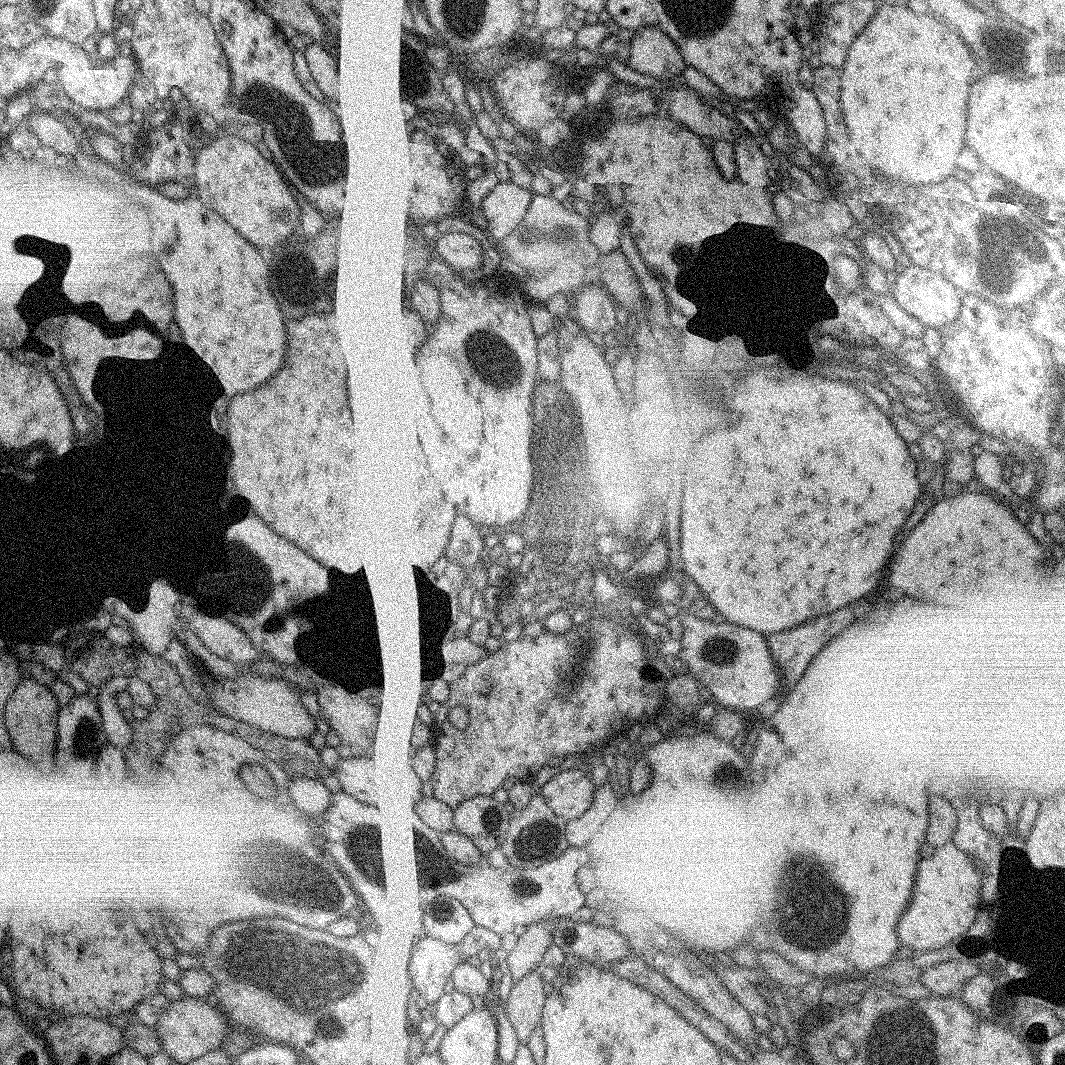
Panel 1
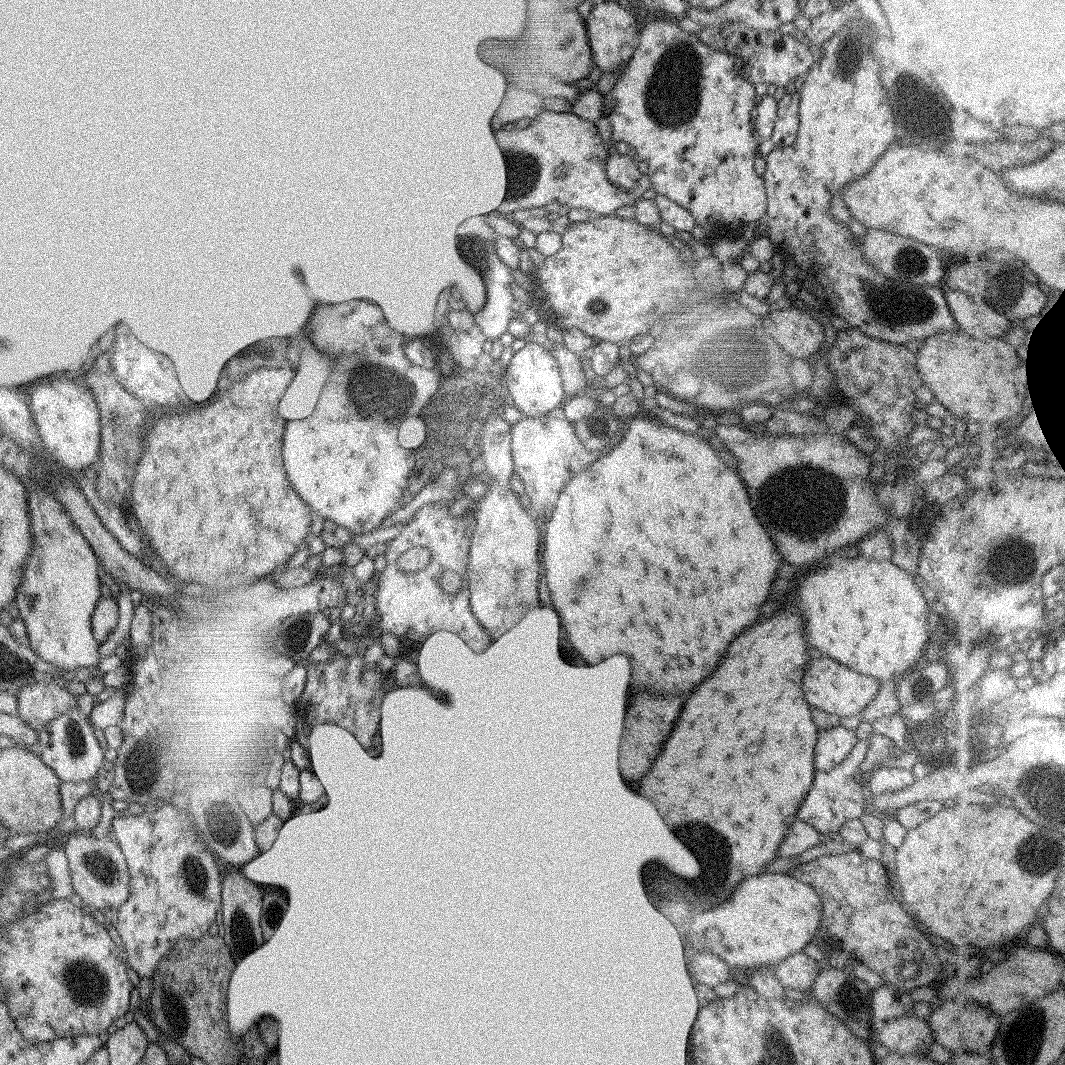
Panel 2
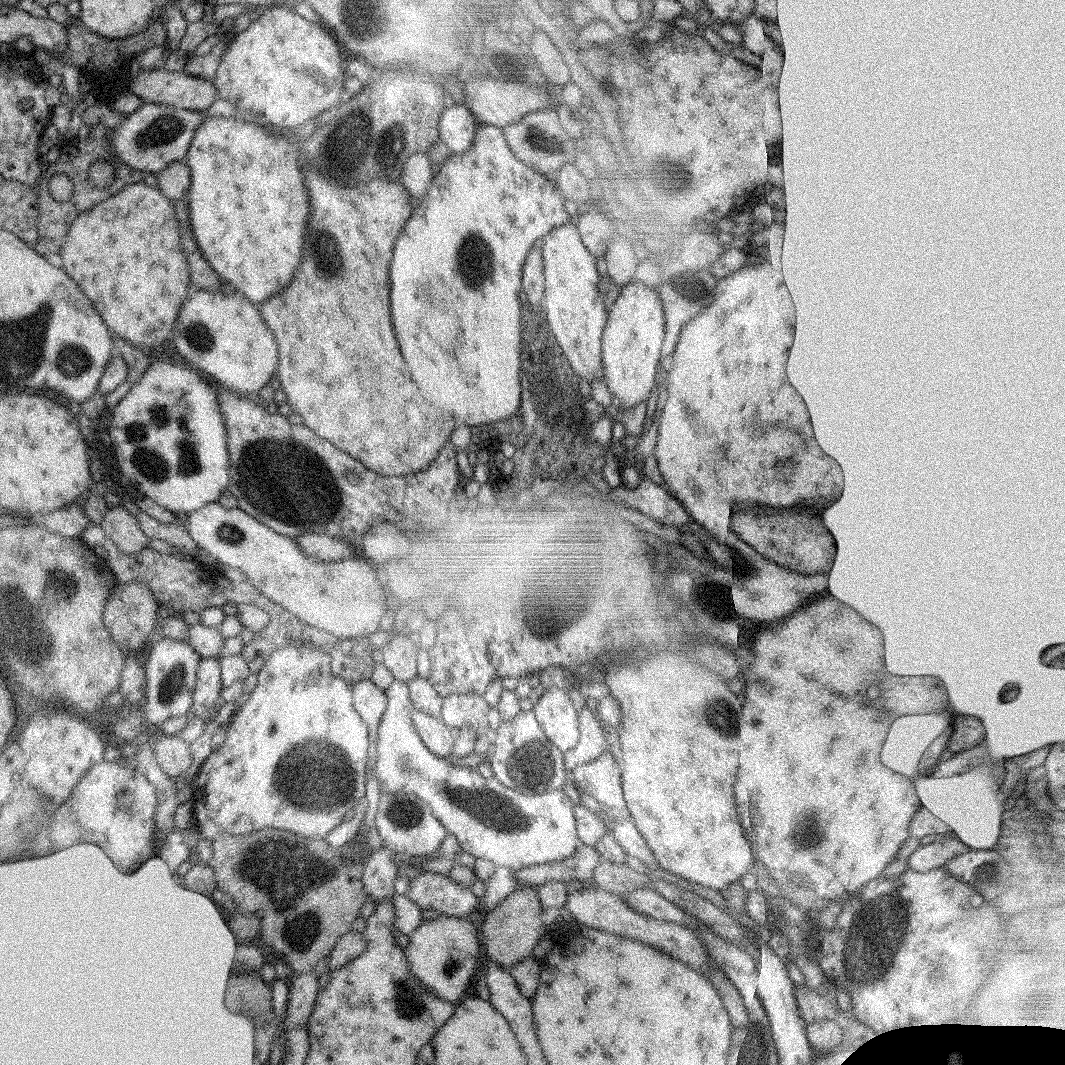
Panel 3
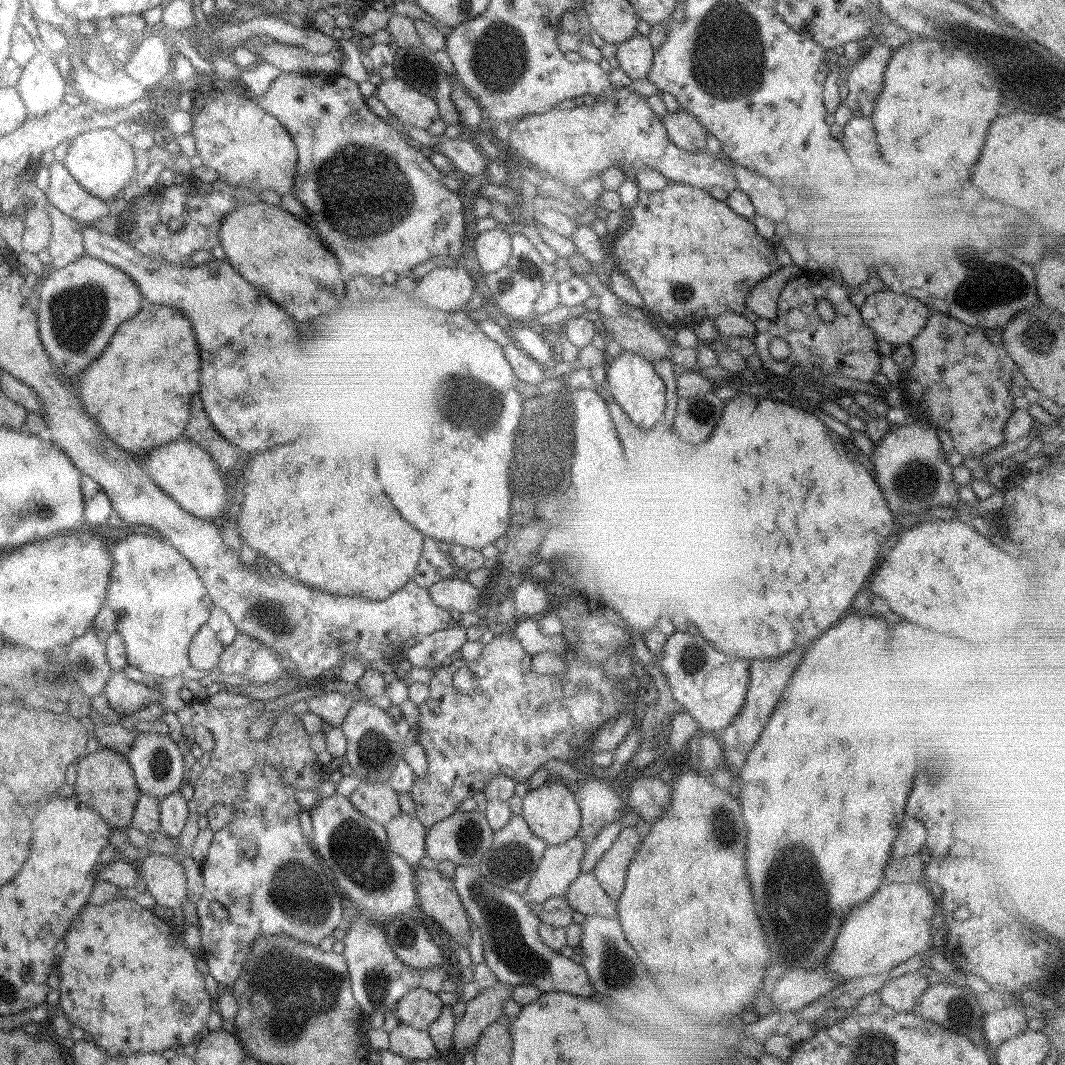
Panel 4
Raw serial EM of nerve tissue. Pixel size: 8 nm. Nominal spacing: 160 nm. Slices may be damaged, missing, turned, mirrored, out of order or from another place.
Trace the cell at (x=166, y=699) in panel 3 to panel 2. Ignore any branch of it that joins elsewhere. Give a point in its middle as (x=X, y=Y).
(x=68, y=747)

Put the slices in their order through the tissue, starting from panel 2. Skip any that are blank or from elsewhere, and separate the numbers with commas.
2, 4, 1, 3

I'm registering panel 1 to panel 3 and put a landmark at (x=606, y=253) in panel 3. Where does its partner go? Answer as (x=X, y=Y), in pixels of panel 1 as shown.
(x=607, y=343)

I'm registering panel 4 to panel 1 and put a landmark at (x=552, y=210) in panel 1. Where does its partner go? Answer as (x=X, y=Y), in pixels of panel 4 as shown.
(x=534, y=249)

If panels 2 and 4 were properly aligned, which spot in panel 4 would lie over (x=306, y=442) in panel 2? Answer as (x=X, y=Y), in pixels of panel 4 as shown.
(x=406, y=470)

